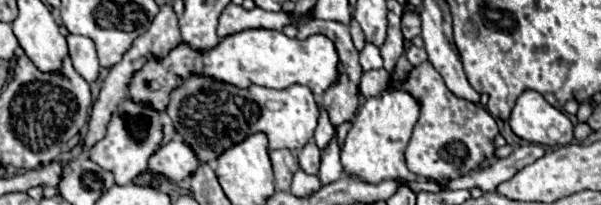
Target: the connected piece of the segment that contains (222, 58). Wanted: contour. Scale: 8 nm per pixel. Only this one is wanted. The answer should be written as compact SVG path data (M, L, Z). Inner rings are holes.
M246 29L220 39L220 43L208 49L208 53L200 53L198 49L180 43L176 49L172 49L172 53L156 61L148 61L140 73L132 75L126 97L132 97L132 101L148 101L148 105L156 105L156 109L162 113L168 105L172 89L176 89L176 85L180 85L180 81L188 79L190 75L210 77L240 89L250 85L284 89L300 83L312 89L314 97L318 97L338 79L338 55L334 43L324 35L312 35L300 41L286 37L282 31Z

